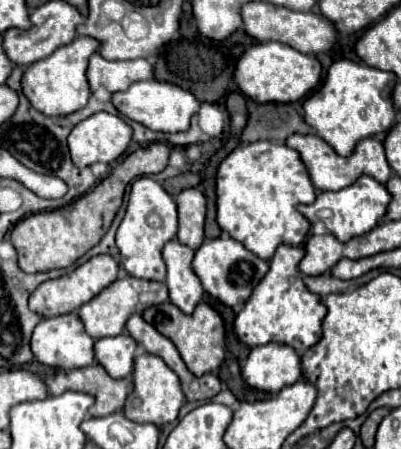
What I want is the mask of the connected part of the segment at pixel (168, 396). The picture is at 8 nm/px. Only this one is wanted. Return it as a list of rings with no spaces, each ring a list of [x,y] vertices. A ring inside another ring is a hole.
[[[142,353],[134,359],[134,391],[128,395],[124,405],[124,415],[134,423],[152,423],[152,425],[166,425],[178,417],[178,411],[184,403],[184,393],[180,389],[180,379],[160,357],[152,353]]]

